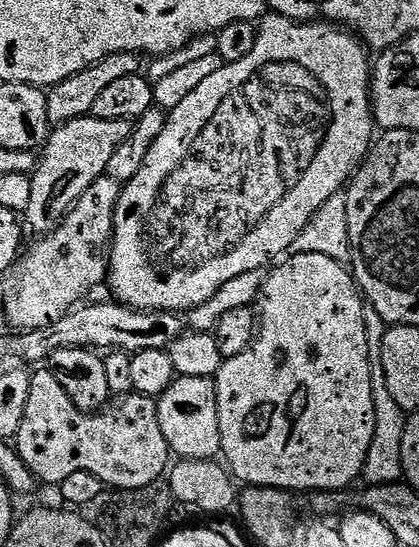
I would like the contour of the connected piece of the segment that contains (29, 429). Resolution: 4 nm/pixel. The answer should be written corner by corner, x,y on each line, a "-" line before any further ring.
36,370
31,377
29,401
25,401
25,417
17,436
18,455
34,478
40,484
58,485
69,473
89,471
108,488
121,491
132,491
162,480
168,474
173,452
165,441
165,433
161,433
158,402
149,395
130,394
88,413
65,393
54,370

